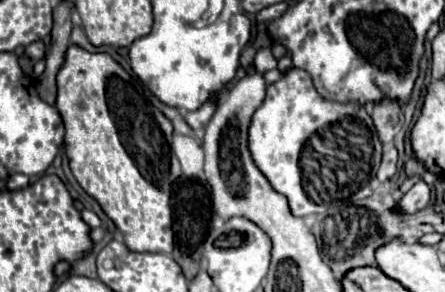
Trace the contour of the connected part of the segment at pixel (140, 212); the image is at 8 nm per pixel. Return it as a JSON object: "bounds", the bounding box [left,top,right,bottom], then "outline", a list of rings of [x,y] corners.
{"bounds":[56,45,182,253],"outline":[[[70,45],[66,61],[58,71],[56,109],[66,127],[64,147],[74,179],[94,197],[102,211],[114,221],[122,233],[122,241],[130,251],[138,253],[172,253],[172,185],[182,175],[178,159],[172,155],[172,123],[146,99],[140,81],[130,77],[108,53],[88,53],[78,45]]]}

